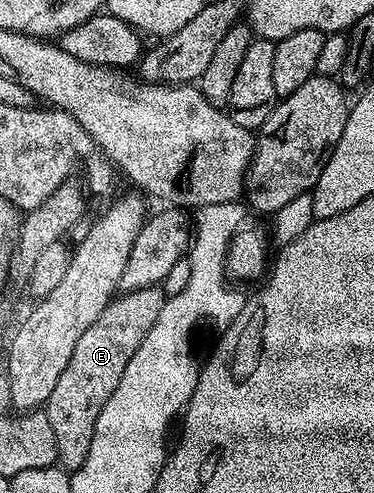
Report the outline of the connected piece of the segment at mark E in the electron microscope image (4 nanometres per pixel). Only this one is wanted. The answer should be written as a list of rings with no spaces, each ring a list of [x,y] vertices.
[[[160,286],[135,288],[118,294],[107,309],[99,313],[95,325],[79,337],[75,353],[71,353],[71,361],[67,361],[67,369],[59,373],[59,382],[43,405],[47,421],[51,421],[51,430],[55,432],[57,463],[64,470],[78,471],[83,461],[87,461],[87,449],[91,449],[91,437],[95,437],[95,421],[99,421],[107,397],[115,393],[115,385],[119,385],[127,361],[135,357],[135,349],[139,349],[143,337],[147,337],[151,325],[155,325],[155,317],[159,317],[159,309],[163,309],[166,298]]]

